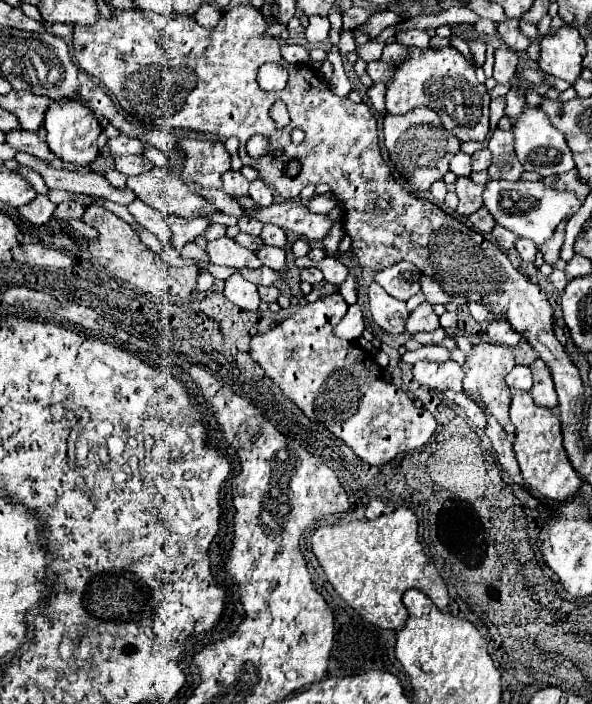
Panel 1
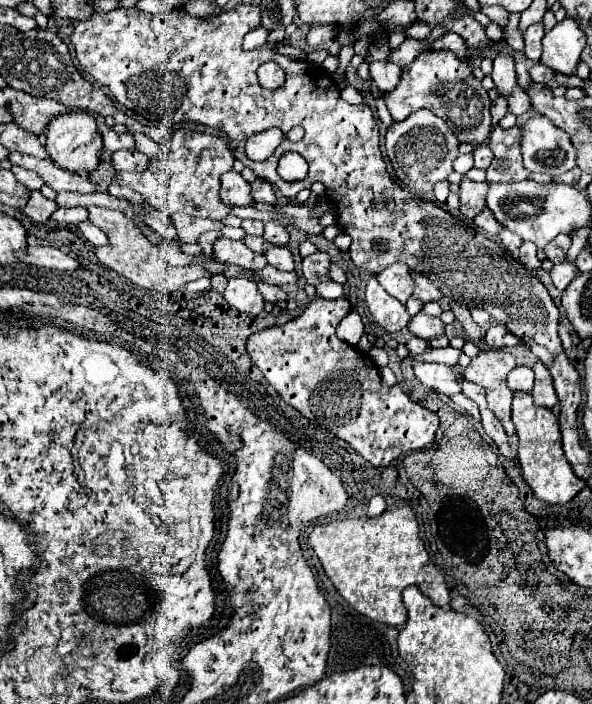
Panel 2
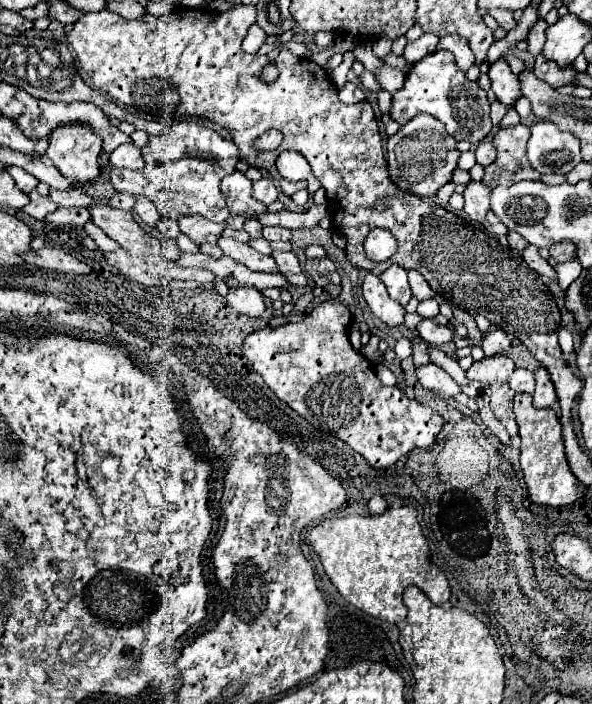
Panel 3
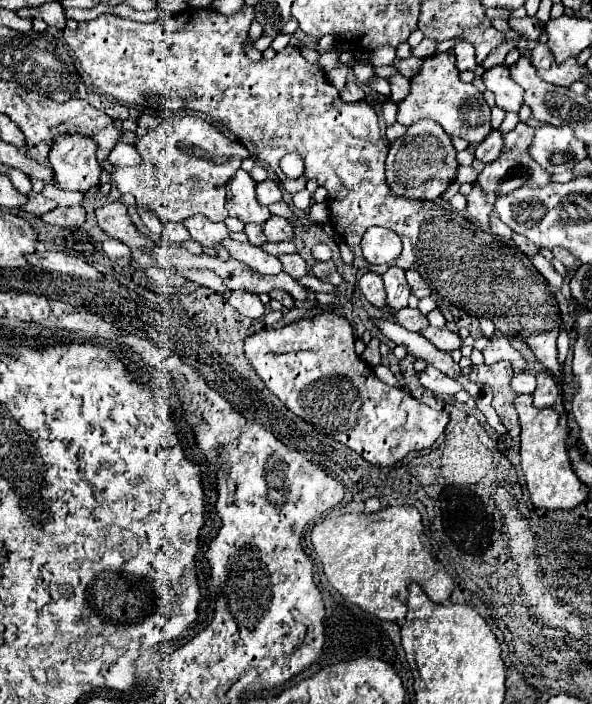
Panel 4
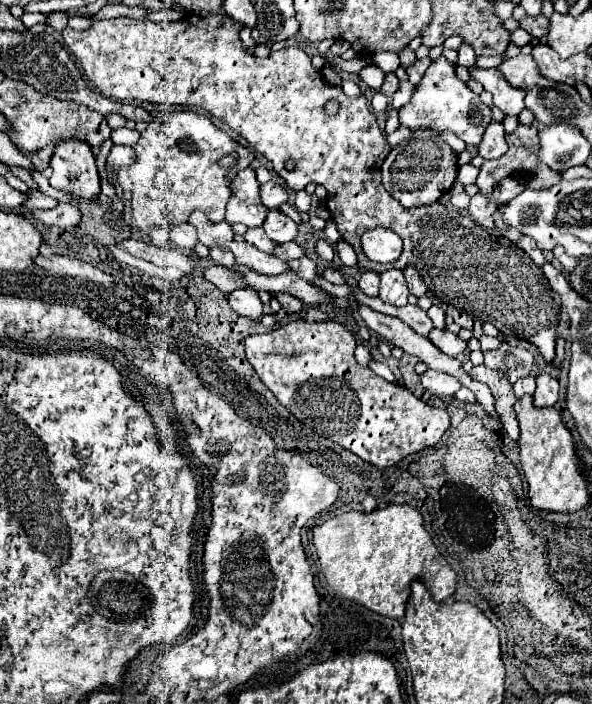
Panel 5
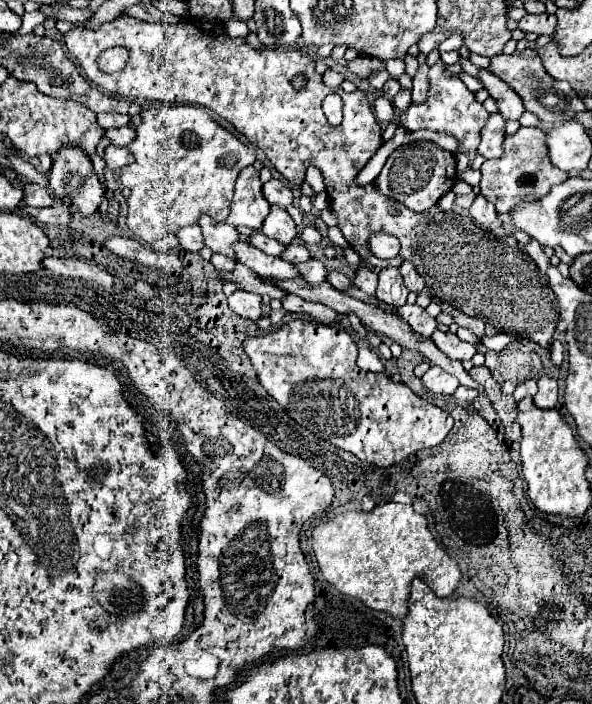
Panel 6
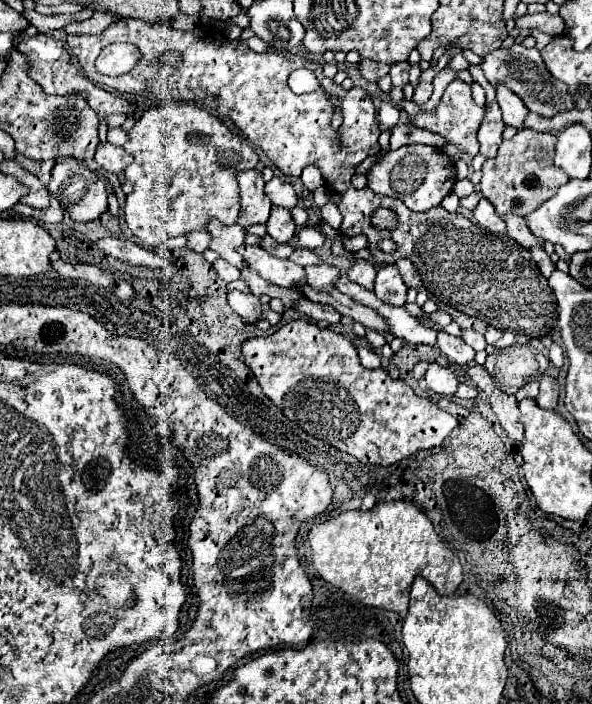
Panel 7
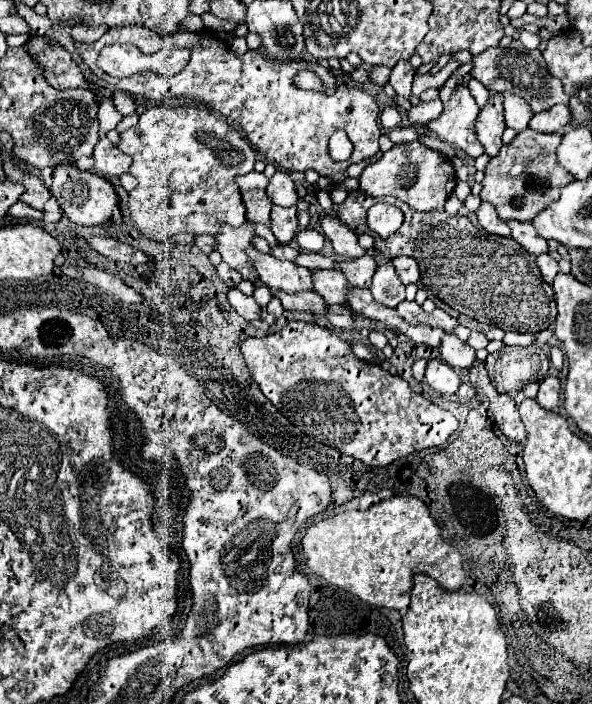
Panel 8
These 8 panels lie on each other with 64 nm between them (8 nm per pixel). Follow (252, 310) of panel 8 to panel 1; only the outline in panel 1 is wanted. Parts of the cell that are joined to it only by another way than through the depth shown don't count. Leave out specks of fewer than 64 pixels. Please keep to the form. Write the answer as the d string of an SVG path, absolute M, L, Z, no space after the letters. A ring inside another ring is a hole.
M238 272L232 274L224 284L224 296L244 310L258 310L260 296L252 282L244 280Z

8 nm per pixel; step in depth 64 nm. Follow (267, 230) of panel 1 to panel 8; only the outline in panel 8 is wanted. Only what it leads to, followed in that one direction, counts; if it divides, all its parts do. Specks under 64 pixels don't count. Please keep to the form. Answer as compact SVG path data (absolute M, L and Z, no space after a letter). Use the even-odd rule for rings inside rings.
M272 206L272 224L270 224L272 234L280 244L288 244L298 230L298 218L296 218L296 208L280 208Z

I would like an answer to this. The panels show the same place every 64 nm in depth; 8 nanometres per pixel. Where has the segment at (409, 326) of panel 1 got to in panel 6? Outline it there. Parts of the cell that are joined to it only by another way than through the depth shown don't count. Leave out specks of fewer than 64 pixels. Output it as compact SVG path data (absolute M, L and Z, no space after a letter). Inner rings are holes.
M434 330L432 334L432 342L452 360L470 360L474 354L476 354L476 348L468 342L462 342L456 334L452 332L440 332L440 330Z

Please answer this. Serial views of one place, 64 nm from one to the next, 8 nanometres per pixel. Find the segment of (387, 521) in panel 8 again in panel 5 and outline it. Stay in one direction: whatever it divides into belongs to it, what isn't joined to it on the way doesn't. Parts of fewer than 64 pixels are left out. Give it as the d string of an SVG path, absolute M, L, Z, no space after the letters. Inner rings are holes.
M390 504L384 508L376 508L370 514L346 512L342 516L336 516L336 518L312 528L312 536L314 536L312 544L316 546L316 552L318 552L318 558L322 564L322 572L326 576L328 584L344 598L380 614L380 616L388 616L388 618L396 618L396 620L404 618L412 580L422 580L436 602L450 598L456 590L456 572L438 554L430 534L424 530L424 520L422 520L420 512L408 504L400 504L400 506Z

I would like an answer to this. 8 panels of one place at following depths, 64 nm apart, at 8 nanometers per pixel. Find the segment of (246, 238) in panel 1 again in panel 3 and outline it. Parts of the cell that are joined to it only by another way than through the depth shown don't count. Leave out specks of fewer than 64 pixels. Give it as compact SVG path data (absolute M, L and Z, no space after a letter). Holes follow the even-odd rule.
M264 238L250 240L248 244L250 244L254 250L262 252L262 254L270 254L270 252L274 252L274 250L292 250L290 242L268 242L268 240L264 240Z

